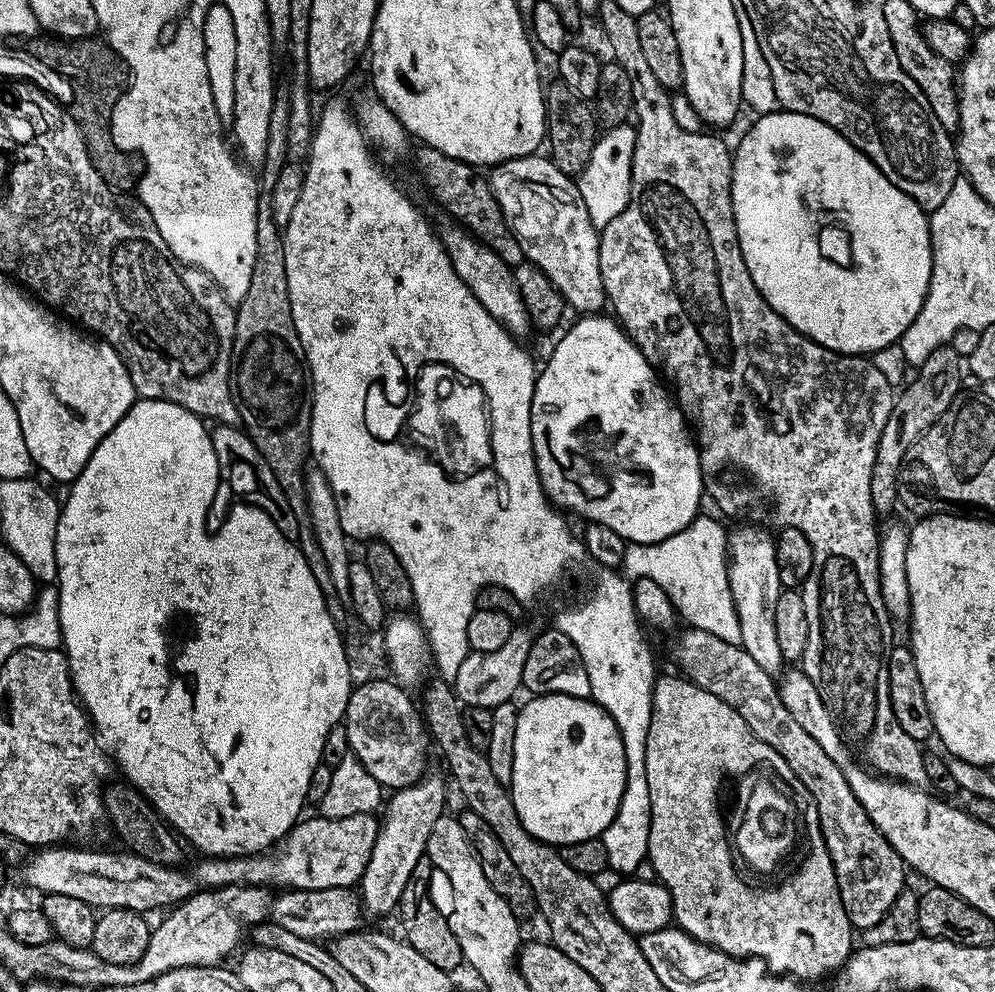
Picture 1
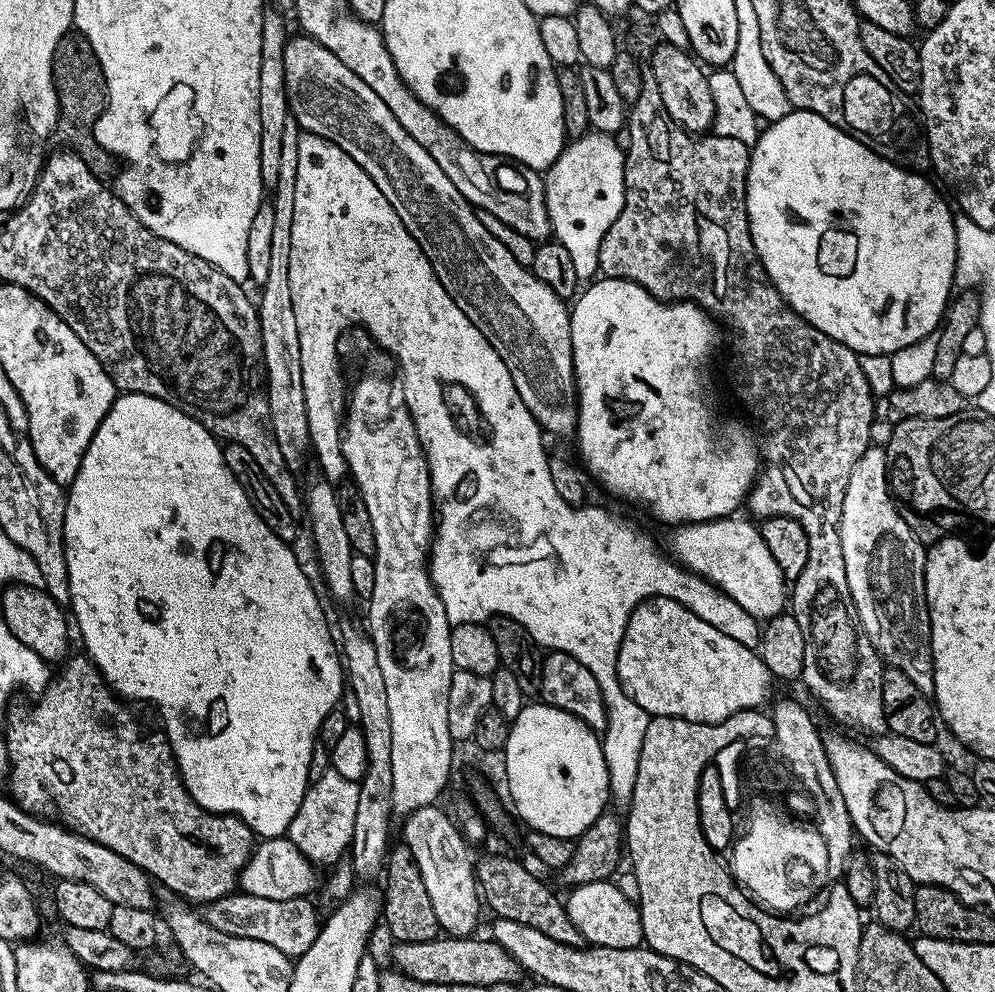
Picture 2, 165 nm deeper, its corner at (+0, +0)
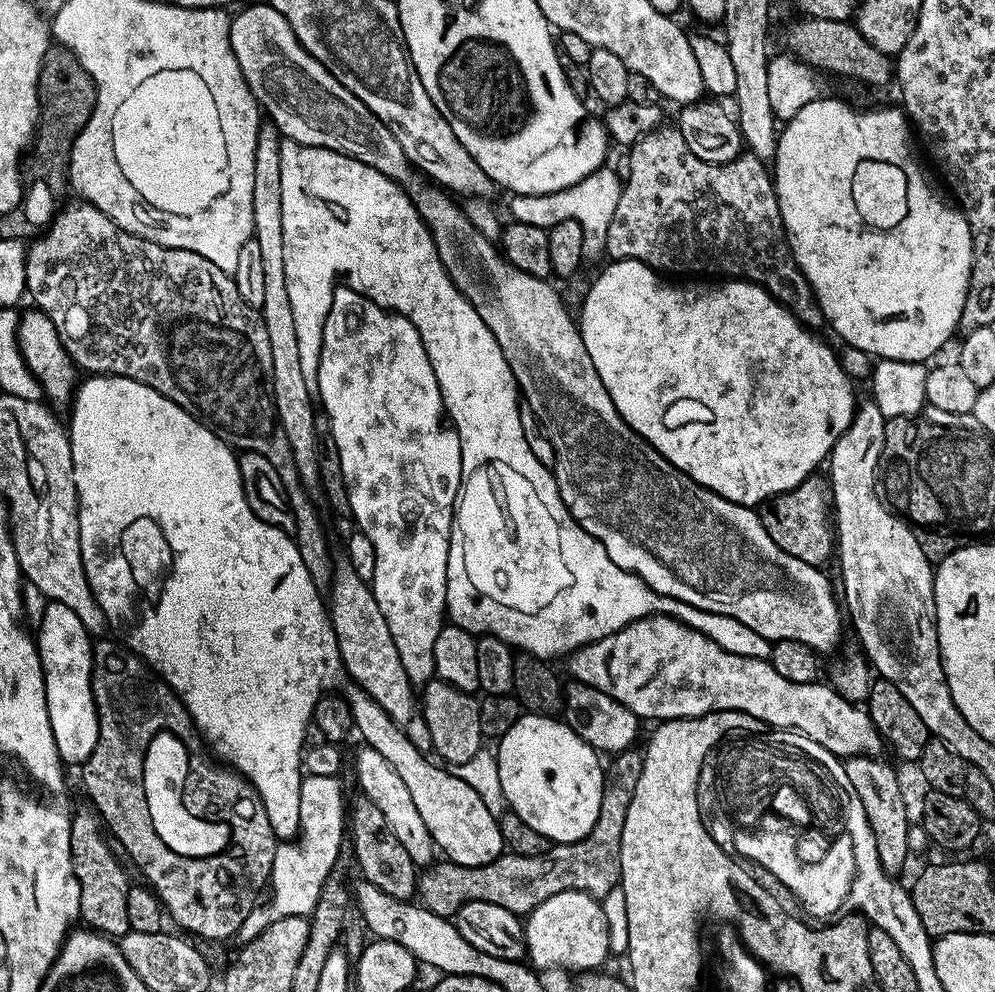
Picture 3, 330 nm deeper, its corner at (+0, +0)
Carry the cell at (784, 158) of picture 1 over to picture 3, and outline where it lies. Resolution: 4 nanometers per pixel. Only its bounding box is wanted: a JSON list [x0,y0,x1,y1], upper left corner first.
[774,98,974,364]

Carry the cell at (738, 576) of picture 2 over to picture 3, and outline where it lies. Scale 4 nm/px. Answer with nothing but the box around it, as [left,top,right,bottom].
[230,3,846,654]

